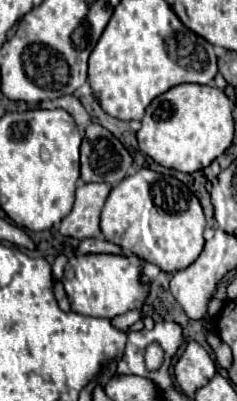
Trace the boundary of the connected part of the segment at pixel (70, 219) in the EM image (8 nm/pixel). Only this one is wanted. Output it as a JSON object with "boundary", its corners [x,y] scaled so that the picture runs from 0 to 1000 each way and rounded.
{"boundary":[[[350,456],[325,466],[308,526],[257,551],[249,581],[308,596],[418,591],[418,531],[460,486],[460,461],[443,456]]]}

